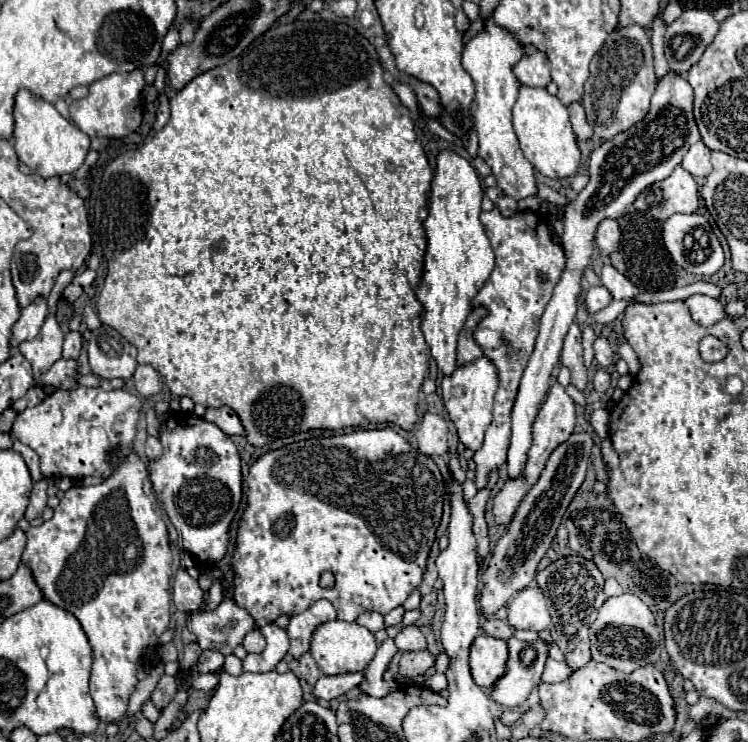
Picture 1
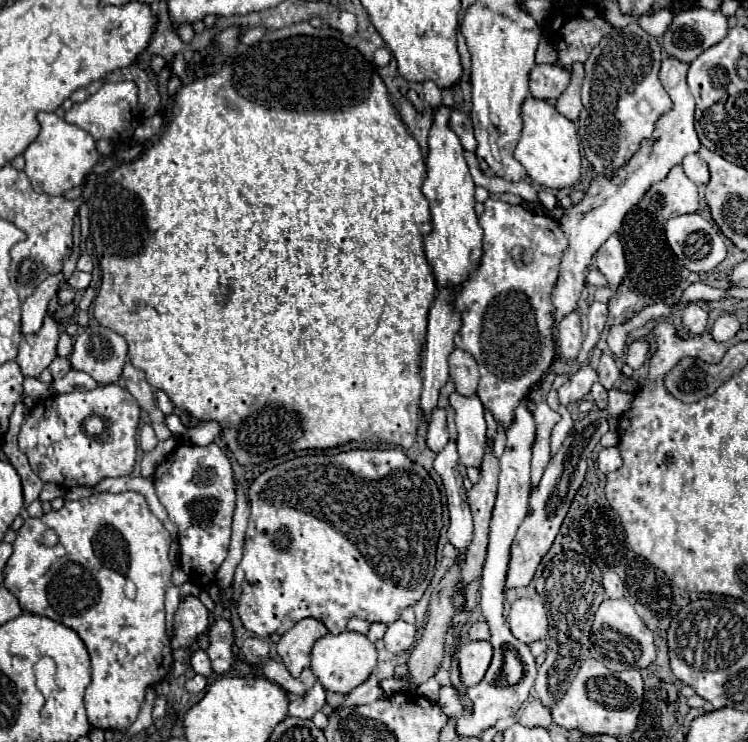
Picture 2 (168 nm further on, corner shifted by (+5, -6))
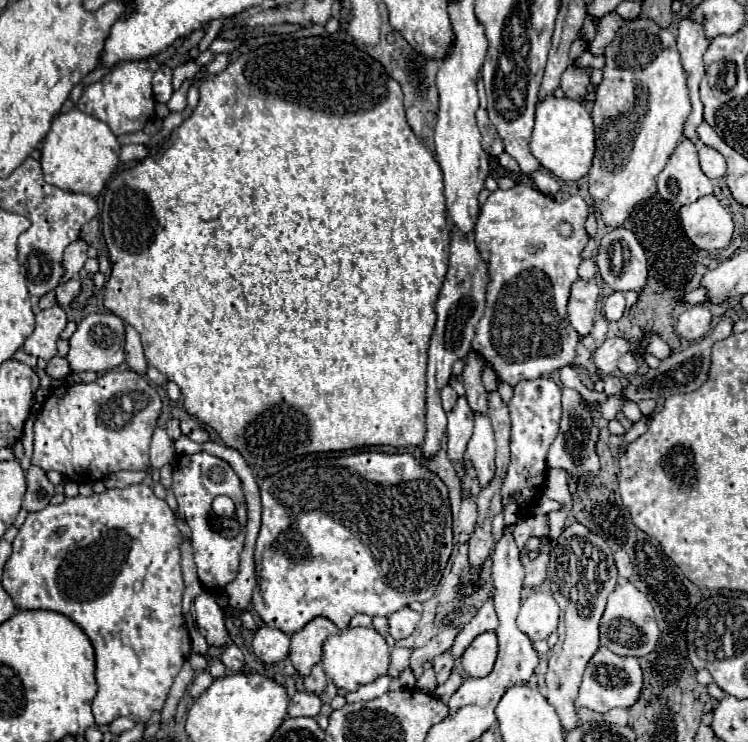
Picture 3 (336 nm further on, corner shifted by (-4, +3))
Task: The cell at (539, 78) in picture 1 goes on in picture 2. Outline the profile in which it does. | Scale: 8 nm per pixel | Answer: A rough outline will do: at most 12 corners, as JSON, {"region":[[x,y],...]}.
{"region":[[535,65],[529,91],[535,99],[557,99],[571,75],[555,65]]}

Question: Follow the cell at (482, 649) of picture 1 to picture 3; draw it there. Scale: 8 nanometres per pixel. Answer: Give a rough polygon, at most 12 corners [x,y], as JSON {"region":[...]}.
{"region":[[494,632],[480,634],[462,654],[468,676],[488,676],[496,662]]}

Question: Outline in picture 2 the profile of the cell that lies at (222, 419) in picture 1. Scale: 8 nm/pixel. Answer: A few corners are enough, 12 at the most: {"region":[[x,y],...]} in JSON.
{"region":[[203,421],[187,431],[195,445],[213,443],[221,435],[217,421]]}

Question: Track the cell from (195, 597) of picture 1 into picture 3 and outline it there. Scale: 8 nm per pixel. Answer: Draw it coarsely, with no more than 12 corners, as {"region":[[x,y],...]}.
{"region":[[210,592],[190,608],[210,646],[224,646],[224,612]]}

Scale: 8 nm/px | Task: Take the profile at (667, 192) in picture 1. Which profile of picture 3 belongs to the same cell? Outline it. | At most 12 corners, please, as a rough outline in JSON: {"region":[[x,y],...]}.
{"region":[[680,142],[658,178],[678,208],[712,194],[698,146]]}

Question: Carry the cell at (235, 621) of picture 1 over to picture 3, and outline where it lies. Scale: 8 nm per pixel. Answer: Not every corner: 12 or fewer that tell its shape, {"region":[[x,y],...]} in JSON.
{"region":[[236,644],[224,650],[222,664],[232,674],[242,672],[244,654]]}

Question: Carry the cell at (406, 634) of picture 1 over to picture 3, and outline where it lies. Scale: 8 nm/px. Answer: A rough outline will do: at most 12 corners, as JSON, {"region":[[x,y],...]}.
{"region":[[402,608],[388,616],[394,640],[408,638],[420,614]]}

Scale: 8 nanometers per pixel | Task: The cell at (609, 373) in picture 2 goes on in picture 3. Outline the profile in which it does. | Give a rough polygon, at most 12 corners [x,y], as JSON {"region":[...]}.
{"region":[[632,352],[620,358],[618,370],[622,374],[634,374],[638,362]]}

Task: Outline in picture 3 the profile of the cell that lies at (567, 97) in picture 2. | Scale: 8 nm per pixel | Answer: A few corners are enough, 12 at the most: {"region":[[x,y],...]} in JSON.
{"region":[[616,12],[600,18],[598,34],[590,42],[592,54],[602,54],[624,20]]}

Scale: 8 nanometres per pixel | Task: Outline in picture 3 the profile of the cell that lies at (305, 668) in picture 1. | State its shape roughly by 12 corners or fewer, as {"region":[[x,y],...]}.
{"region":[[320,664],[304,678],[304,688],[314,694],[326,690],[328,678]]}

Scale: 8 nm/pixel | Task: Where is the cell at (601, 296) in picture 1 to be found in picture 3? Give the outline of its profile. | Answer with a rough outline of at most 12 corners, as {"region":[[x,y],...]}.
{"region":[[614,292],[604,300],[604,316],[620,320],[624,306],[624,294]]}

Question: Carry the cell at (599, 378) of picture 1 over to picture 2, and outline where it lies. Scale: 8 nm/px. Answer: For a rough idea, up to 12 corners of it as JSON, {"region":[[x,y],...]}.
{"region":[[601,383],[591,387],[591,397],[599,409],[607,409],[607,391]]}

